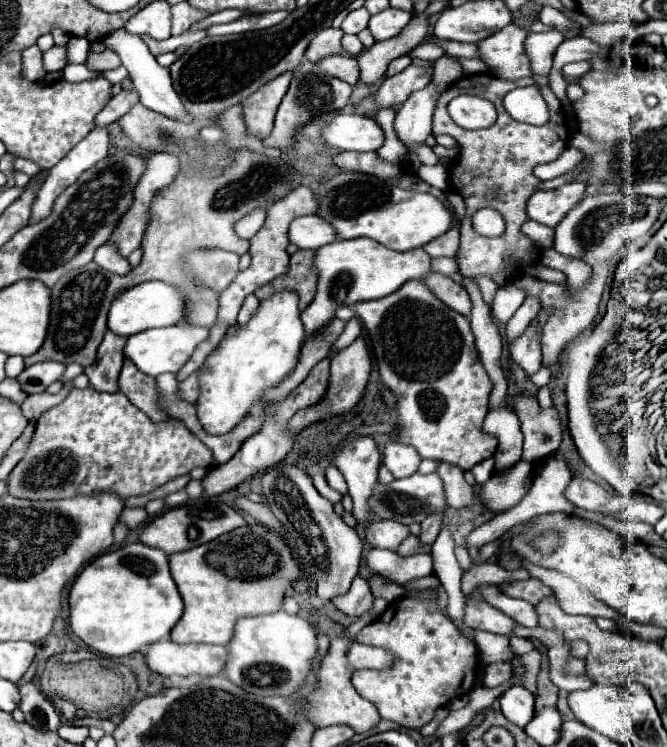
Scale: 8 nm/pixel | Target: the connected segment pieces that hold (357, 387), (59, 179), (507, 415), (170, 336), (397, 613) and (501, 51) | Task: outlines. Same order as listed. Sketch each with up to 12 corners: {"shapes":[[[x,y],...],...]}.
{"shapes":[[[364,337],[330,361],[328,391],[290,419],[290,431],[348,413],[372,369]],[[106,127],[92,129],[58,165],[34,199],[30,223],[52,213],[66,187],[108,153]],[[508,407],[488,411],[482,431],[498,439],[494,471],[522,457],[520,421]],[[192,323],[128,337],[124,355],[150,377],[176,373],[210,329]],[[436,599],[390,603],[356,641],[394,653],[352,683],[420,729],[476,683],[476,643]],[[510,23],[478,43],[500,79],[532,75],[524,29]]]}

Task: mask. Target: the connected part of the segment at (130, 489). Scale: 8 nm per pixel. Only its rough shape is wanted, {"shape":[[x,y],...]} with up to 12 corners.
{"shape":[[126,395],[44,411],[8,495],[146,495],[212,451]]}

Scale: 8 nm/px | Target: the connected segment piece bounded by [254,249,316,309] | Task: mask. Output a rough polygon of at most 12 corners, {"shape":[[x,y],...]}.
{"shape":[[300,249],[290,267],[270,285],[256,289],[262,301],[276,291],[294,289],[304,301],[316,293],[314,251]]}

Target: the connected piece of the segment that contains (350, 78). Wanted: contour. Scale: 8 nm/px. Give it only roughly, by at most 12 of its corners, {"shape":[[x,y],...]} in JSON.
{"shape":[[328,55],[318,63],[326,75],[354,85],[358,61],[346,55]]}

